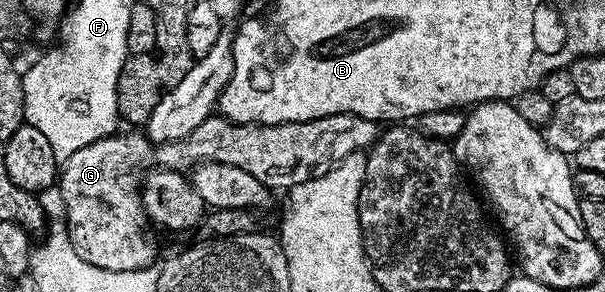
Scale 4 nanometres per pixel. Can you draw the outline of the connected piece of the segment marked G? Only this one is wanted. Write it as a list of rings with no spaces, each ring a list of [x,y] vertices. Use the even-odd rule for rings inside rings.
[[[128,131],[124,134],[117,132],[113,136],[98,139],[89,146],[82,147],[70,156],[58,174],[58,190],[60,189],[60,201],[64,204],[64,217],[68,238],[72,240],[72,249],[86,263],[94,263],[94,267],[102,267],[106,271],[138,271],[147,269],[153,264],[156,257],[156,249],[148,242],[144,234],[146,214],[144,205],[140,202],[141,190],[138,188],[138,177],[135,173],[143,165],[151,166],[157,150],[143,132]]]

